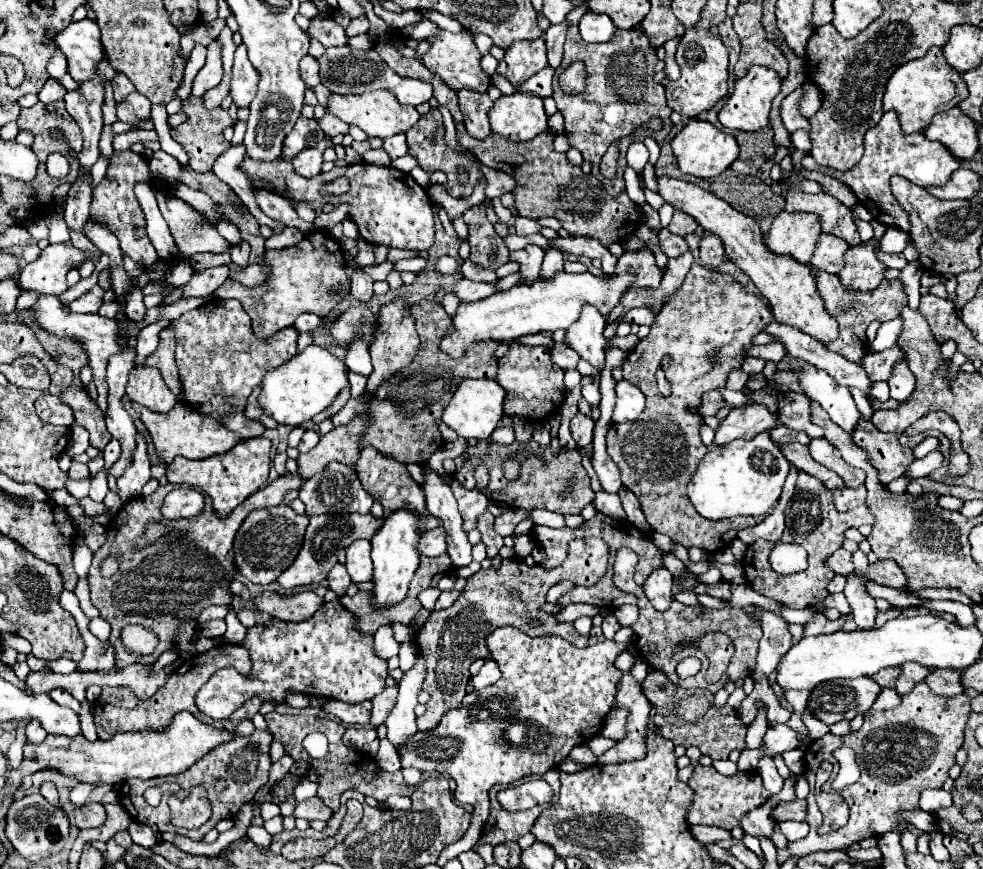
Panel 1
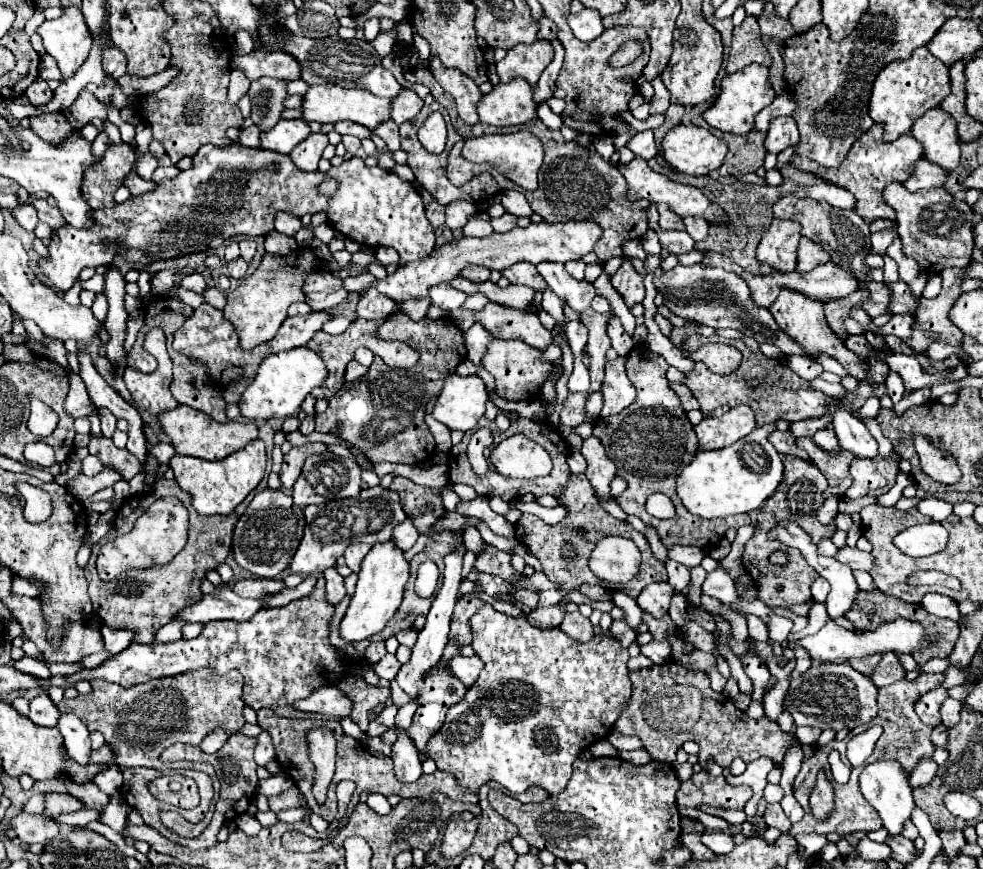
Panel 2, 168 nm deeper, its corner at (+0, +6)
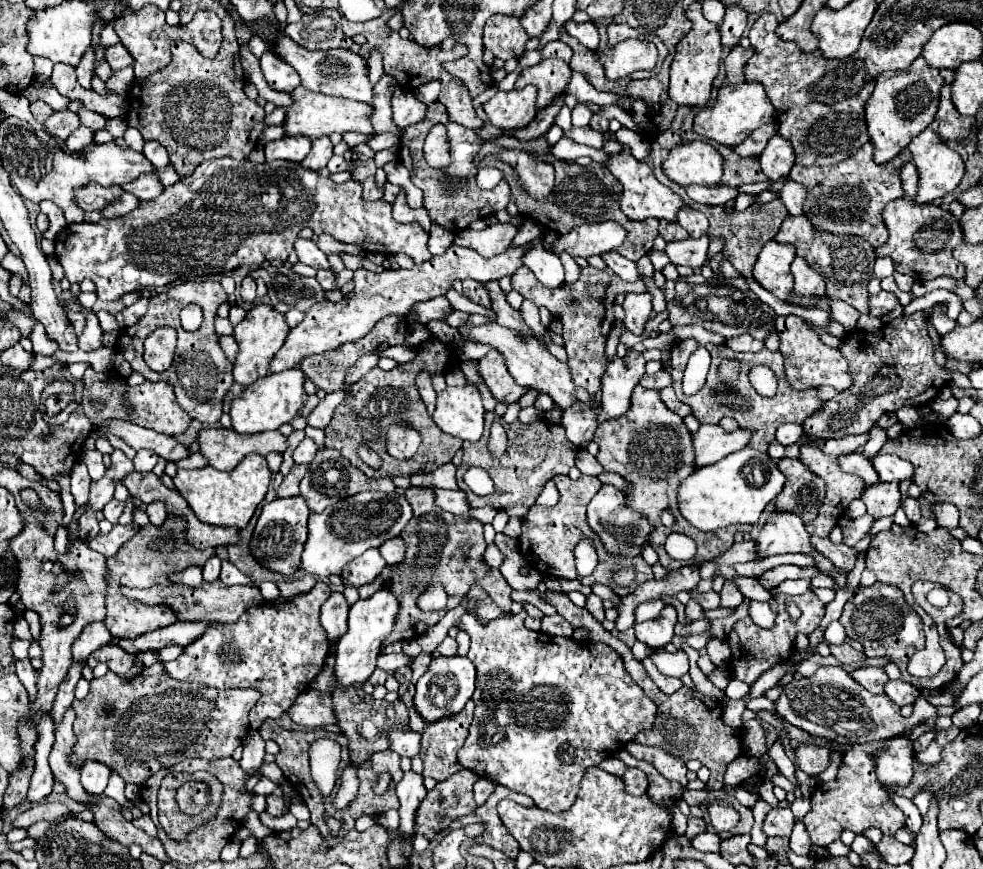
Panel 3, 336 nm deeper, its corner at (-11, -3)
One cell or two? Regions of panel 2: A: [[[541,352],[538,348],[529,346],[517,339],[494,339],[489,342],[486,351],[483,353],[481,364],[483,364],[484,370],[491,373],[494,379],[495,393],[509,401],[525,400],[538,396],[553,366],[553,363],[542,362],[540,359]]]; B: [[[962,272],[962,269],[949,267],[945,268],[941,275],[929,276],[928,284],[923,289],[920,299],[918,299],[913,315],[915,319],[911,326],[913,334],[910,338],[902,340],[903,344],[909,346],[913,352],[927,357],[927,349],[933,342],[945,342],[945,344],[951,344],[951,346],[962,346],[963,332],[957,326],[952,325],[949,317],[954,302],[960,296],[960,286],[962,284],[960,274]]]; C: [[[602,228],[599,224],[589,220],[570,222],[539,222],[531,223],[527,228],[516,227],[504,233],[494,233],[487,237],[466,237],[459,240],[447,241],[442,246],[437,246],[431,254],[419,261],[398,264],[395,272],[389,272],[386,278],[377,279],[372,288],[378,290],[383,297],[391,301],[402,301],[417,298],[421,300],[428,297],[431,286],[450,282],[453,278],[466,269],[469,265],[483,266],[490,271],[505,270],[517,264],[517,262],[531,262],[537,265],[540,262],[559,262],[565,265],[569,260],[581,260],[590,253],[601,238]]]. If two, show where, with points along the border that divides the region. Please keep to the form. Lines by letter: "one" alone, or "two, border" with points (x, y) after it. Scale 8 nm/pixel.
A: one
B: two, border (941, 275), (941, 286), (936, 296), (931, 298), (921, 297)
C: one

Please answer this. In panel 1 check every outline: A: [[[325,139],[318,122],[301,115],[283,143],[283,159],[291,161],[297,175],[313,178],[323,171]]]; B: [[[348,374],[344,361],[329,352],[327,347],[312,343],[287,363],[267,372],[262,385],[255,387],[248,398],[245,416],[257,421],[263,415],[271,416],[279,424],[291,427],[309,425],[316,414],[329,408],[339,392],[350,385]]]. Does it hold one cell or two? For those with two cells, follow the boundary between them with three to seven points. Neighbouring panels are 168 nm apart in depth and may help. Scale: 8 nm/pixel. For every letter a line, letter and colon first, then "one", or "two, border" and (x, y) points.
A: two, border (325, 141), (322, 140), (317, 145), (303, 149), (289, 160)
B: two, border (261, 386), (258, 401), (265, 414)

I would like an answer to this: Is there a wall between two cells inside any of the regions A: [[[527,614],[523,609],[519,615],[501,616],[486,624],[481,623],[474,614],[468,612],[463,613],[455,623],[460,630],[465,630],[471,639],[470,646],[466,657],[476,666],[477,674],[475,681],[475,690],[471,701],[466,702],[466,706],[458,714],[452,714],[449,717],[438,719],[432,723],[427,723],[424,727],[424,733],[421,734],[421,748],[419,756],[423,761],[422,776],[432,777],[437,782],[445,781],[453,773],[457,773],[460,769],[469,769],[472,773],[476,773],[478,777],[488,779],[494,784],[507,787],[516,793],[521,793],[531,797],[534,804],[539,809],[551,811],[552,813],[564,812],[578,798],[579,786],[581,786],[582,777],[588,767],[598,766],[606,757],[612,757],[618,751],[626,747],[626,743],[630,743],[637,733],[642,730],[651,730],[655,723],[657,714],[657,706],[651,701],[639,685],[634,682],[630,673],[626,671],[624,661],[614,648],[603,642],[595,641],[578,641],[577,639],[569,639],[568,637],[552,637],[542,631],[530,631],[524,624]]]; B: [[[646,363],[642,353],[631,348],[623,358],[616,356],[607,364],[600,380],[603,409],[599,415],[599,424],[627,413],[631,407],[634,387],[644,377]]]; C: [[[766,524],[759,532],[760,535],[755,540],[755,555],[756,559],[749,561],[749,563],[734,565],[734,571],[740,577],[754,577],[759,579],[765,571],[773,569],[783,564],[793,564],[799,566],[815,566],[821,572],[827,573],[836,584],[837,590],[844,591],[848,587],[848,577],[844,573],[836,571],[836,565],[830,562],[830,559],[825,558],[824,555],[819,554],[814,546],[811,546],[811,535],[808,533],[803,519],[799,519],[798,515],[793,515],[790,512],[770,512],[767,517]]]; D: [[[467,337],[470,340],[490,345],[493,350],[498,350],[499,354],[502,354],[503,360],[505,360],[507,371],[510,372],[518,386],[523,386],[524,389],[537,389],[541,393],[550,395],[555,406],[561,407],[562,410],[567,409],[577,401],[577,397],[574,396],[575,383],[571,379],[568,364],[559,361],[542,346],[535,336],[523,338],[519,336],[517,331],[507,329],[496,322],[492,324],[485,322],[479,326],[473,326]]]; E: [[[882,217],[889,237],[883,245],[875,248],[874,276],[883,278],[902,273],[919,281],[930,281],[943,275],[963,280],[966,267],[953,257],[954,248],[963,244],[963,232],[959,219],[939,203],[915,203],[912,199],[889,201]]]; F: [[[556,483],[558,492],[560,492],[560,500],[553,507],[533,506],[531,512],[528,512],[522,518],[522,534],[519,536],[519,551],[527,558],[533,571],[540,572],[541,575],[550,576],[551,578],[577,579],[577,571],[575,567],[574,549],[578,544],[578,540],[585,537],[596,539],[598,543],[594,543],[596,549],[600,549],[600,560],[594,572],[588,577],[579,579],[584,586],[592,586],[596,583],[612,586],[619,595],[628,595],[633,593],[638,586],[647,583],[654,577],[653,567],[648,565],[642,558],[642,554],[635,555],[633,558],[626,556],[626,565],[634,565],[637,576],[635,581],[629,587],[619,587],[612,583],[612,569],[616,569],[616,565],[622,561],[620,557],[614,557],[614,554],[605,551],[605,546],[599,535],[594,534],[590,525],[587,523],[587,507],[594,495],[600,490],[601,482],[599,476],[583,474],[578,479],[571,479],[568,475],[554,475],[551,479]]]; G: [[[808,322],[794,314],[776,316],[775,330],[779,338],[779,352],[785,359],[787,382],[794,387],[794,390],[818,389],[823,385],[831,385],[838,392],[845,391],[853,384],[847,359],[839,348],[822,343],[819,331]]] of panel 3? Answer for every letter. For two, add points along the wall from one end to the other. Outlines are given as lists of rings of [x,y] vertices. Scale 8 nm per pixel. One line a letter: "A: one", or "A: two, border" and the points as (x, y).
A: two, border (471, 701), (474, 708), (468, 732), (456, 753), (457, 762), (463, 768)
B: one
C: two, border (757, 558), (778, 553), (801, 553), (806, 554), (815, 565)
D: one
E: two, border (877, 257), (887, 255), (893, 261), (893, 267), (896, 271)
F: one
G: one

